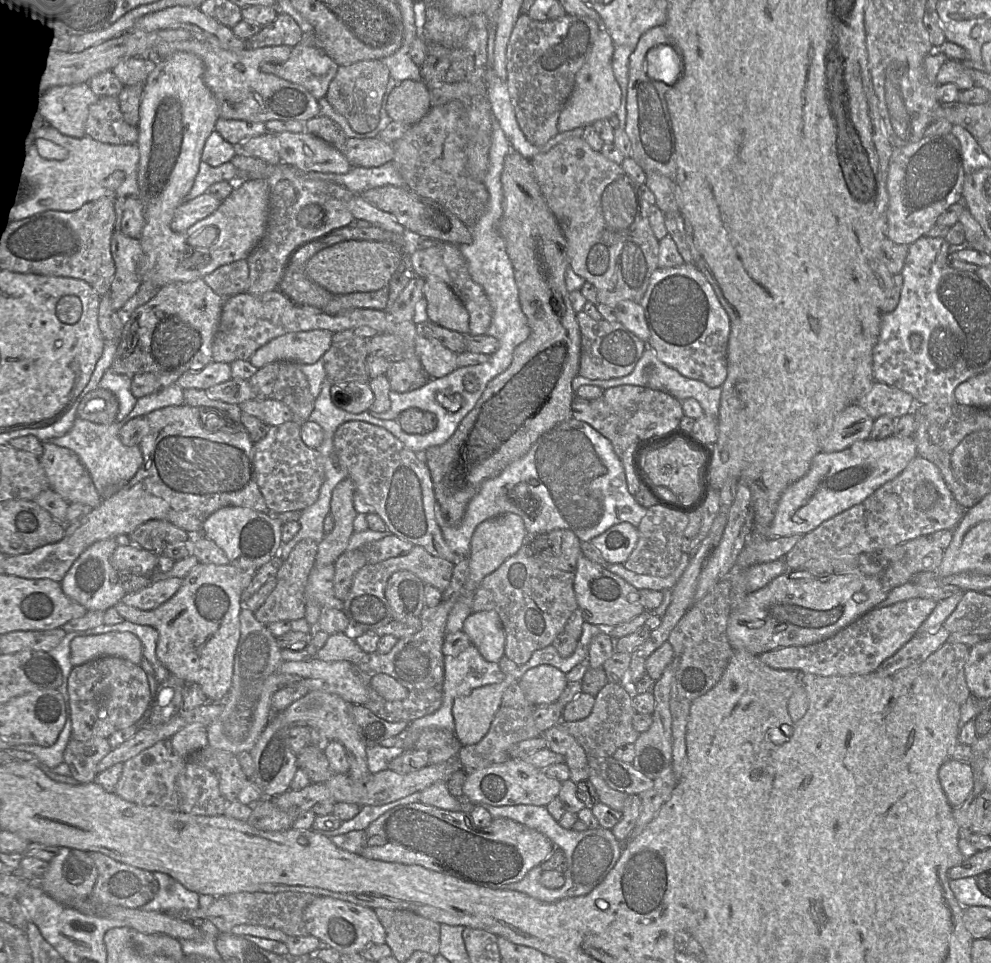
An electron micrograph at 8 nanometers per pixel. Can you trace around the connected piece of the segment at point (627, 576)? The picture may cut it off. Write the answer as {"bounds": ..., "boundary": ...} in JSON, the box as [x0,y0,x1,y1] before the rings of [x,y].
{"bounds":[604,552,689,591],"boundary":[[[682,552],[679,564],[676,569],[665,577],[636,574],[630,570],[627,570],[623,564],[608,563],[604,566],[604,568],[620,576],[637,590],[650,589],[663,591],[666,589],[672,590],[687,567],[689,560],[689,554]]]}

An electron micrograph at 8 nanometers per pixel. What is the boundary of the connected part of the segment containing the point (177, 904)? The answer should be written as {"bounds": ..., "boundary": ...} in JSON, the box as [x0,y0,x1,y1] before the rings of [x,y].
{"bounds":[139,872,199,912],"boundary":[[[153,872],[159,883],[159,891],[153,900],[139,909],[148,912],[166,912],[171,909],[199,908],[199,894],[185,888],[171,876],[161,872]]]}

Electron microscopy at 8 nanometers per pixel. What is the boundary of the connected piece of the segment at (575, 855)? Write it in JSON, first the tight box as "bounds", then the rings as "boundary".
{"bounds":[475,803,623,903],"boundary":[[[485,803],[475,804],[488,810],[491,815],[508,814],[514,821],[543,833],[553,843],[556,849],[564,852],[567,860],[567,868],[564,873],[565,883],[559,889],[548,889],[540,883],[543,870],[540,866],[532,868],[525,877],[504,887],[507,890],[518,891],[527,894],[539,901],[553,903],[565,898],[584,896],[600,884],[612,870],[621,856],[623,843],[618,841],[612,830],[603,827],[575,831],[565,829],[549,814],[545,806],[514,805],[491,806]]]}

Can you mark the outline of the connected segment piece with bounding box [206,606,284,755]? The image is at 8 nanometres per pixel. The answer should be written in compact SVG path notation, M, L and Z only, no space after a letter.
M244 606L240 612L240 638L234 656L231 687L221 700L223 711L206 727L208 746L235 755L250 752L272 716L271 698L278 690L277 671L283 664L281 648L254 613Z

